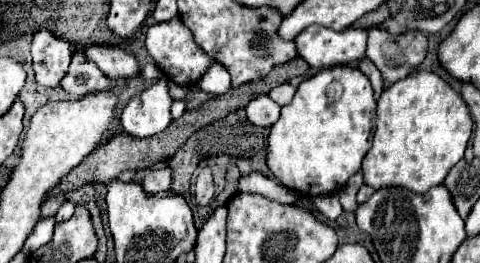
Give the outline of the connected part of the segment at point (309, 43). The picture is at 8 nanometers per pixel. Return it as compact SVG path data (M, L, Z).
M309 26L303 30L297 40L297 54L311 66L311 68L331 68L337 64L349 64L365 56L367 34L365 30L347 28L341 32L323 28L323 26Z

